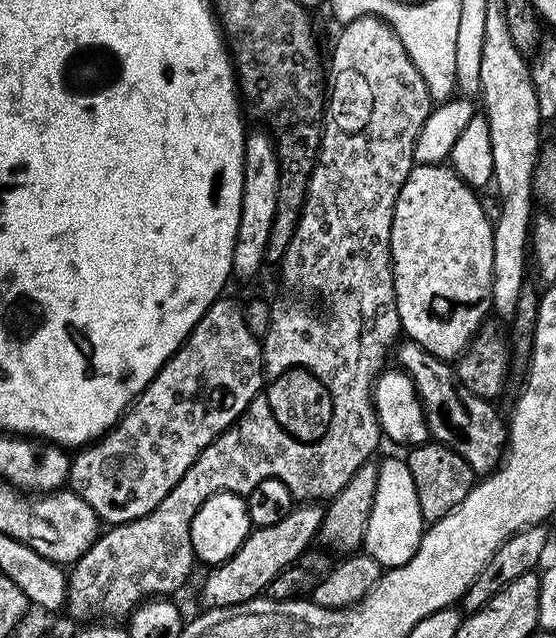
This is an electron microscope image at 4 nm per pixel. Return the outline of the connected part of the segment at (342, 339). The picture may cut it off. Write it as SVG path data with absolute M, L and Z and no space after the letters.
M367 16L343 25L339 30L341 31L340 37L337 38L336 49L332 52L332 84L330 80L330 91L326 96L326 107L320 133L320 153L316 155L316 165L308 183L308 193L304 199L300 221L294 230L294 238L290 238L290 246L278 265L278 271L280 271L281 278L284 279L285 286L290 291L297 292L300 296L317 296L324 303L324 312L328 317L325 320L319 320L314 313L308 312L308 308L304 304L280 304L272 308L270 330L266 330L266 334L262 338L264 385L260 387L260 393L252 399L250 406L232 427L225 430L217 440L210 442L210 446L206 446L206 450L202 450L202 454L198 454L194 466L190 466L190 470L186 470L186 474L182 474L182 478L178 478L178 486L174 486L174 490L170 490L170 494L166 494L166 498L162 498L162 502L158 502L158 506L154 506L154 510L150 510L150 514L125 524L109 527L107 531L96 537L95 542L90 546L90 550L86 550L86 554L82 554L82 558L71 565L70 571L67 573L66 612L69 612L76 620L84 620L80 622L104 617L120 622L131 616L145 600L168 598L173 595L171 592L178 591L187 582L188 575L192 572L192 564L197 563L197 558L192 553L190 544L190 526L194 522L194 514L198 514L198 510L202 506L202 502L206 502L206 498L223 492L243 493L245 491L244 480L248 483L248 486L261 484L264 480L277 480L287 486L293 501L327 502L340 493L342 488L346 486L346 482L350 482L350 478L354 478L354 470L358 470L358 466L369 463L373 459L372 455L375 454L380 440L382 441L376 408L372 405L372 389L376 387L376 377L385 371L384 359L388 356L388 347L392 343L395 345L402 336L396 295L394 294L394 278L392 277L392 251L390 250L392 211L396 205L398 194L414 167L412 155L414 154L415 142L423 124L434 109L434 101L432 95L426 90L426 82L422 82L422 74L418 74L418 66L414 66L414 62L410 62L410 58L406 54L406 46L402 46L398 34L394 34L394 30L385 20Z

